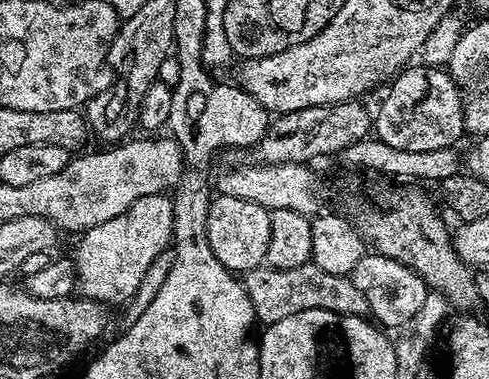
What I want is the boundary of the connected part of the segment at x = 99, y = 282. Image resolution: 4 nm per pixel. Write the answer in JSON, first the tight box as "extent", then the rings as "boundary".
{"extent":[72,193,174,304],"boundary":[[[165,193],[140,196],[120,216],[96,224],[96,228],[81,231],[78,247],[72,251],[76,290],[93,302],[125,304],[140,288],[148,264],[171,245],[174,236],[174,203]]]}

